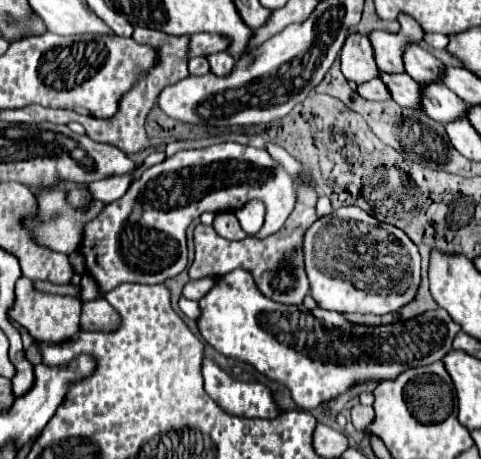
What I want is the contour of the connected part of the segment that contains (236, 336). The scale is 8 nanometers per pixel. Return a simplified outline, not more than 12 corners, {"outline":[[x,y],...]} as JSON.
{"outline":[[244,269],[200,299],[204,341],[306,411],[444,359],[444,309],[388,325],[282,305]]}

